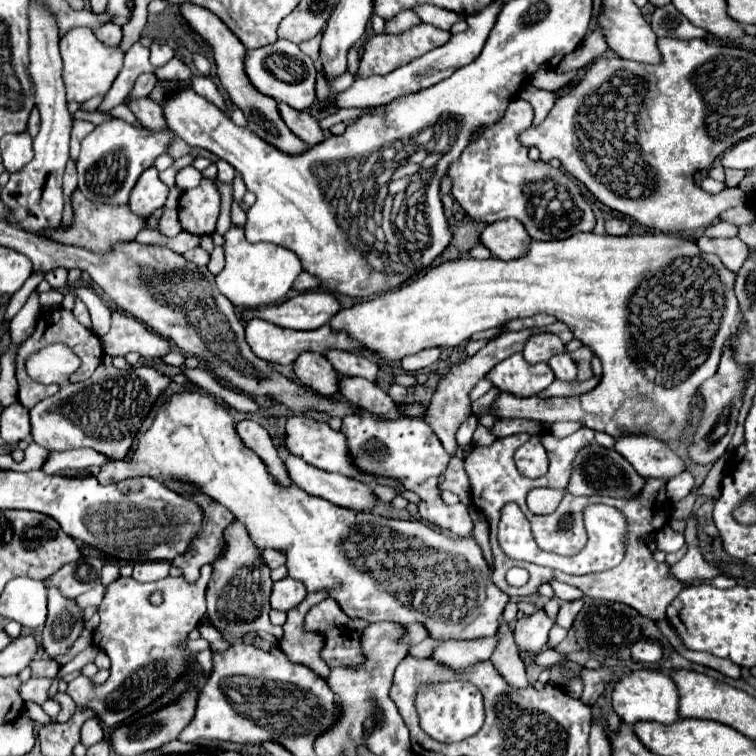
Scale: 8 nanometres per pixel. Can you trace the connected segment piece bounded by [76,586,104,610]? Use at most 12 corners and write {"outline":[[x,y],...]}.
{"outline":[[104,586],[76,598],[82,610],[98,606],[104,596]]}

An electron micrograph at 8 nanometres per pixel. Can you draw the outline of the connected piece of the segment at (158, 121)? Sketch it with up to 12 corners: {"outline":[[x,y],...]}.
{"outline":[[150,98],[128,108],[150,130],[168,130],[164,112]]}

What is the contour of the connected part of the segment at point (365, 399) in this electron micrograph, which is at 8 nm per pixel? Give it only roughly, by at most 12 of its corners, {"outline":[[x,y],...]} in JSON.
{"outline":[[338,376],[348,402],[388,420],[396,402],[374,382]]}

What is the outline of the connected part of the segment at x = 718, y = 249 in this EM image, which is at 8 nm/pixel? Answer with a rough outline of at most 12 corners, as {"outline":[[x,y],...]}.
{"outline":[[698,238],[696,244],[716,254],[738,272],[748,258],[740,238]]}

